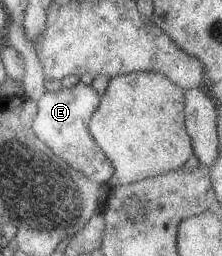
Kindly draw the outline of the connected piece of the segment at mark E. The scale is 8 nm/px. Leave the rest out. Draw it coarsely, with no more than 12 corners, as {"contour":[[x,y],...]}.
{"contour":[[90,85],[46,91],[34,135],[72,170],[107,184],[112,164],[88,132]]}

